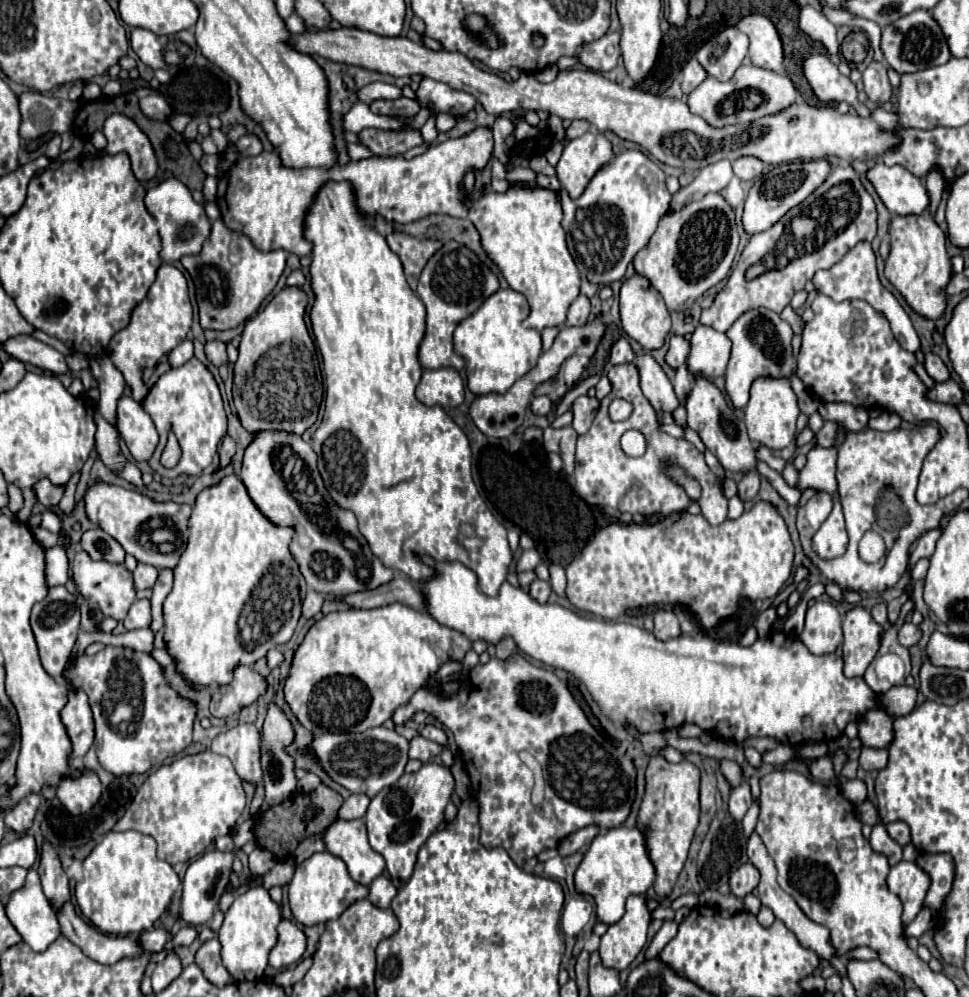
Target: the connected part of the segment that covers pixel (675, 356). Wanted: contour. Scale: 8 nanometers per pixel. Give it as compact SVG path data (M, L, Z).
M670 336L670 348L668 348L668 354L666 354L666 362L672 366L672 368L680 368L686 358L688 358L688 350L690 350L690 344L684 336Z

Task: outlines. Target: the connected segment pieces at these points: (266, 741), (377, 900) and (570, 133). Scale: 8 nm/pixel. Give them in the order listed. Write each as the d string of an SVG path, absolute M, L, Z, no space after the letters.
M272 702L268 708L268 714L264 718L264 726L262 726L262 740L260 740L260 762L262 762L262 770L264 770L264 788L266 788L266 796L264 802L260 804L258 814L266 812L270 806L280 804L284 800L288 800L294 792L296 792L296 772L294 772L294 758L290 756L290 752L286 752L286 748L294 742L294 726L292 722L286 718L286 714Z
M384 874L378 876L368 888L370 888L370 892L368 892L366 898L378 908L388 908L392 898L396 896L396 888L394 888L392 880L388 876L384 876Z
M574 120L574 122L566 128L566 142L568 142L568 140L574 140L578 134L586 132L586 130L588 130L588 126L590 126L590 124L588 124L586 120L580 120L580 122L578 122L578 120Z

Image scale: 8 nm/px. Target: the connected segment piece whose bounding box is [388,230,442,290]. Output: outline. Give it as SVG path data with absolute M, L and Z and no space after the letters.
M398 230L388 234L388 244L400 256L400 260L404 264L406 280L408 280L412 290L416 290L420 272L426 266L426 262L430 260L430 256L442 246L440 240L416 238L416 236L410 236L406 232L398 232Z

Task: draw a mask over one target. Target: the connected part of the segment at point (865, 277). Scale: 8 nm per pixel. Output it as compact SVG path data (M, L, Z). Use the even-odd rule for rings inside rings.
M862 240L860 244L856 244L856 248L852 248L840 262L836 262L830 270L822 270L814 276L814 286L820 294L826 294L830 296L834 302L844 302L844 300L866 300L868 304L872 304L876 310L884 312L884 316L888 318L890 326L892 326L892 332L894 332L894 338L900 342L902 348L906 348L908 352L916 352L920 350L920 340L918 340L918 334L908 318L908 314L904 312L904 308L898 304L898 300L880 284L878 280L878 272L876 272L876 256L872 252L872 246L870 242Z

